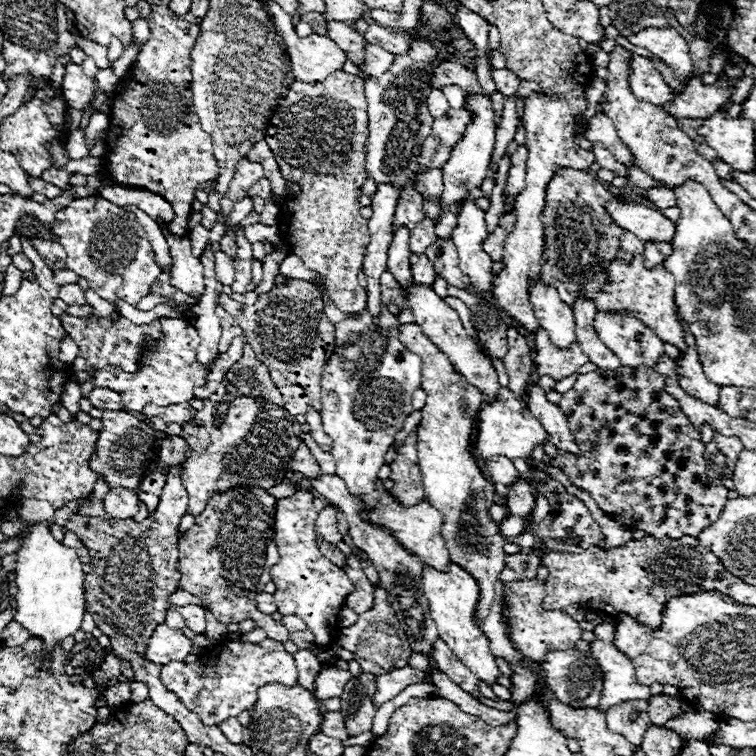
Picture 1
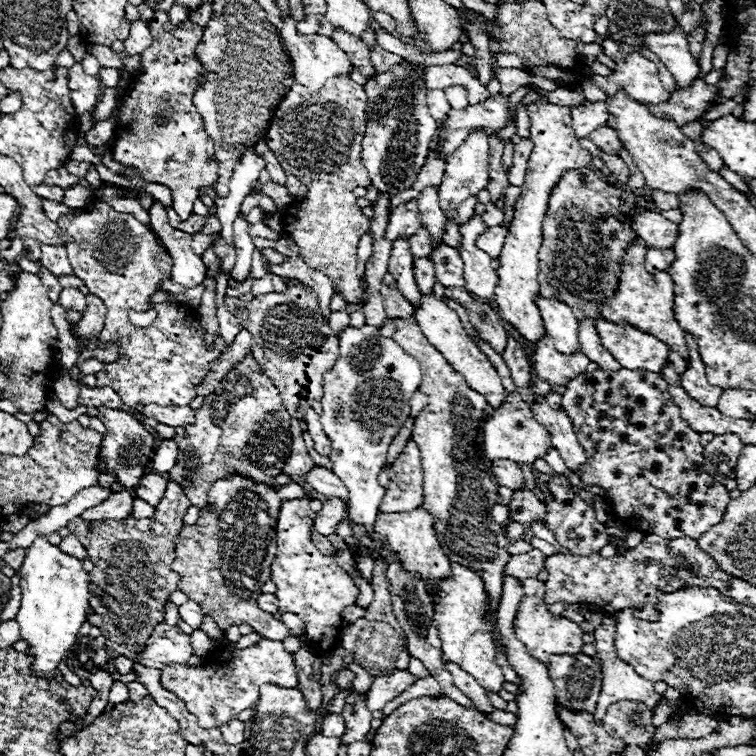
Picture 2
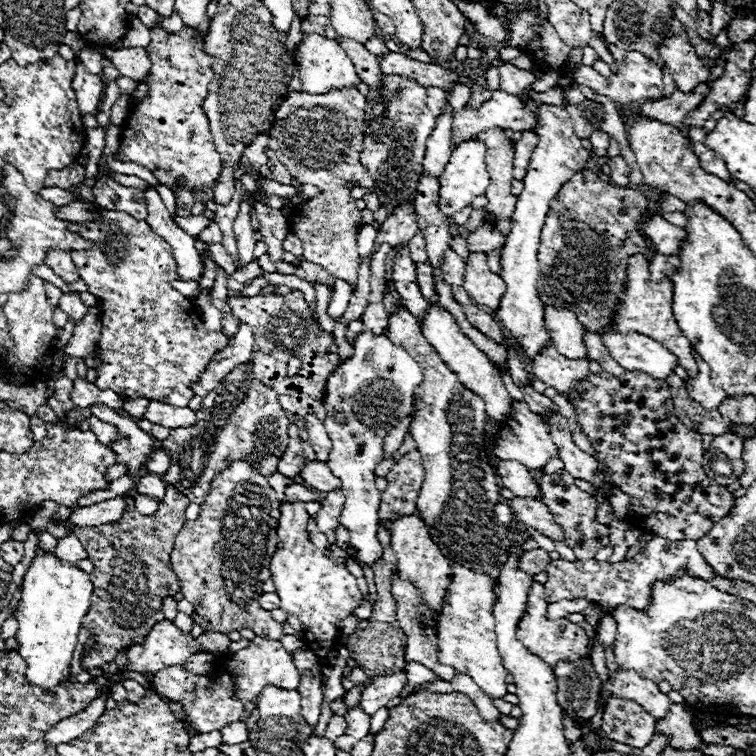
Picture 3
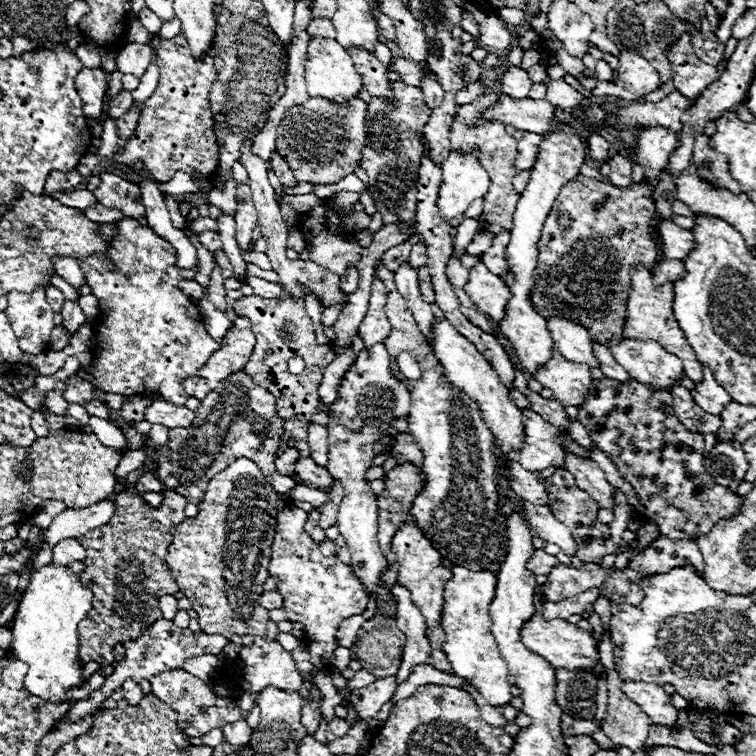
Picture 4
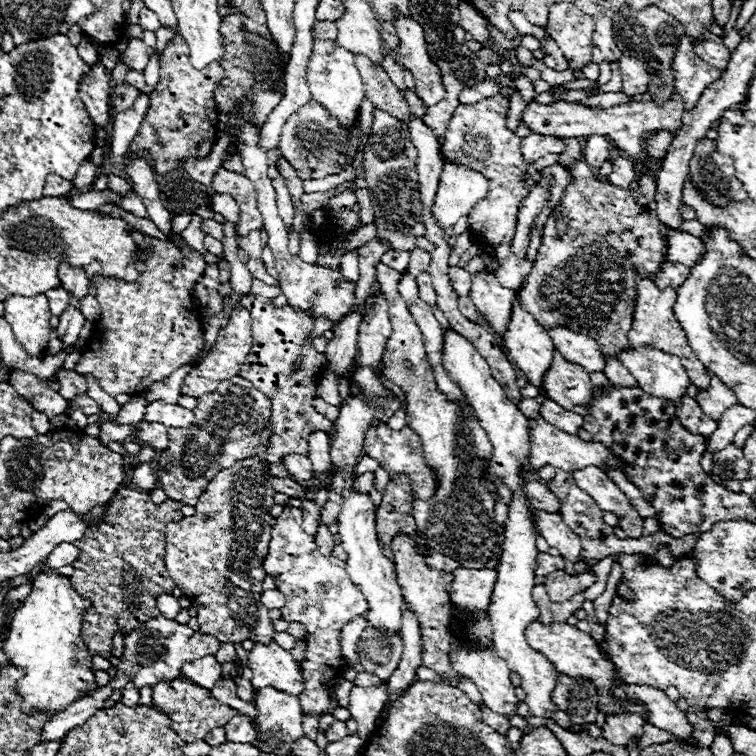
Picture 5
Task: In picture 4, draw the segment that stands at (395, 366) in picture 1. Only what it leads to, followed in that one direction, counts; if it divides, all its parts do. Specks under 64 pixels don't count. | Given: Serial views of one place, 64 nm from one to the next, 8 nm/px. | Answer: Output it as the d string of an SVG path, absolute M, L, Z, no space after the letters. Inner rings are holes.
M378 342L370 348L362 348L356 360L346 368L338 382L338 400L330 404L330 454L328 454L328 472L340 480L344 488L344 500L338 510L338 530L346 538L346 548L352 554L352 574L366 584L370 594L378 596L378 610L386 616L396 616L396 600L384 590L378 582L380 572L386 570L388 562L378 546L378 500L366 480L366 472L376 458L374 444L390 430L394 418L406 418L410 410L410 392L406 382L398 380L392 374L392 358L388 354L386 342ZM400 352L396 356L396 364L398 364L398 374L402 374L406 380L416 380L422 374L418 362L408 352Z

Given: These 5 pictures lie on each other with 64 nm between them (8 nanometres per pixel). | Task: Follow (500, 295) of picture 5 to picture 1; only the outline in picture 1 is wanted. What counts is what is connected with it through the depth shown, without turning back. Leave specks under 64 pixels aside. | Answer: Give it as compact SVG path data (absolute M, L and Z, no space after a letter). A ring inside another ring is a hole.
M468 196L458 204L458 224L452 230L452 242L458 248L460 268L470 278L472 286L478 290L492 290L492 260L484 252L482 242L486 240L486 222L484 210L476 206Z

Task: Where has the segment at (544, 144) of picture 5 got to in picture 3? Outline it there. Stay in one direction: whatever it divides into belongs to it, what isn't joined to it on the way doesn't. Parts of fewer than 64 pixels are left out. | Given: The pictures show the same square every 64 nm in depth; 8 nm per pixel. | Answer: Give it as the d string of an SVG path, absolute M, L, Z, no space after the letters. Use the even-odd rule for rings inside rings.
M522 132L522 138L516 142L514 146L514 180L522 180L526 170L528 170L528 162L530 162L530 154L536 148L538 138L534 132Z

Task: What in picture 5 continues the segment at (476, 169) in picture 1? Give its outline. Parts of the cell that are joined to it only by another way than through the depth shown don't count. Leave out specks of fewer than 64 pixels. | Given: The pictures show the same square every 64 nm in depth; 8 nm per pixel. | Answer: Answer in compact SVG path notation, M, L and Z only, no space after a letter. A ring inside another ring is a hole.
M446 160L432 212L438 224L446 230L452 228L460 216L468 214L486 194L488 178L484 174Z

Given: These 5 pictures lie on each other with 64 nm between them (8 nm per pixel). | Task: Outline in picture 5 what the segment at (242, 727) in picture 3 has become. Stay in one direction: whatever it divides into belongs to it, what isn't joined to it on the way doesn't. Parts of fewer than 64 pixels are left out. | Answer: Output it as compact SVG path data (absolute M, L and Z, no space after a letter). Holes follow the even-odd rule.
M242 714L234 716L232 722L228 722L228 726L226 726L226 740L240 742L240 744L254 742L256 740L256 730L250 724L250 718L242 716Z

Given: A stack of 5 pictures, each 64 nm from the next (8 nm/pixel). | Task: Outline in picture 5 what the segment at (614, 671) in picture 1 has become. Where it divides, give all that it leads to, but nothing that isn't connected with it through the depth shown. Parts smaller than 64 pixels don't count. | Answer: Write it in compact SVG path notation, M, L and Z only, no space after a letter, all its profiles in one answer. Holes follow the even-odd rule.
M628 684L624 690L632 700L638 700L646 706L650 724L668 730L680 738L686 738L688 742L694 740L692 726L688 724L686 714L676 708L676 704L664 694L664 690L656 686L640 686L640 684Z

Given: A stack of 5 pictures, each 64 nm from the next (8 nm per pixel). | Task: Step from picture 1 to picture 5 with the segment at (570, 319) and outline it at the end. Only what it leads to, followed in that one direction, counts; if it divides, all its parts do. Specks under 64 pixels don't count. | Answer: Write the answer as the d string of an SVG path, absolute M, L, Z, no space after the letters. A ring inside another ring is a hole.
M554 326L548 334L554 342L554 348L564 358L568 358L568 362L576 362L584 366L588 372L604 370L604 358L600 346L592 338L588 338L588 334L564 330L564 326Z

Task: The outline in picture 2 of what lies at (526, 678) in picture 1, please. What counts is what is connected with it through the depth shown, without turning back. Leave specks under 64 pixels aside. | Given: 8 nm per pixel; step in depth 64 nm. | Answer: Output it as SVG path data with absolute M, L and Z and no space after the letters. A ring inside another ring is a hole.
M396 318L394 338L408 354L418 358L418 362L422 366L422 384L418 390L428 396L428 404L416 416L414 430L412 430L412 440L418 442L422 472L424 472L424 502L422 502L422 506L438 518L436 536L438 536L438 542L442 544L444 554L450 560L474 570L484 580L484 584L486 584L484 588L488 594L488 614L486 616L488 616L488 620L494 620L496 608L498 608L500 598L502 598L502 572L504 572L504 566L510 558L510 554L506 552L506 546L510 540L504 536L504 526L494 522L490 516L490 508L500 502L500 496L496 492L496 484L492 482L492 474L488 472L486 464L482 470L484 460L480 456L480 444L482 444L480 442L480 426L482 426L482 418L484 418L484 410L488 408L488 402L482 394L472 390L464 382L464 376L458 374L446 362L446 358L424 338L424 334L420 332L414 318L406 318L406 320Z

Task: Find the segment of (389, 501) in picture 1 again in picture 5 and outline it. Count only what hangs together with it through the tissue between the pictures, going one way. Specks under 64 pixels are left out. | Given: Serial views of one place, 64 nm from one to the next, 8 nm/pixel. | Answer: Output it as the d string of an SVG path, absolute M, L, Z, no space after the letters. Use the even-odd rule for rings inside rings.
M398 534L392 544L392 554L394 554L394 562L396 562L396 574L398 574L398 584L404 592L404 598L408 602L408 606L416 612L418 620L420 620L420 628L422 628L422 638L424 638L424 656L422 656L422 664L432 668L438 674L444 676L454 676L460 678L456 672L452 672L450 668L450 634L448 634L448 624L450 624L450 616L452 616L452 604L446 592L446 584L454 578L452 572L440 572L440 570L432 570L424 556L420 552L416 552L416 540L412 534Z

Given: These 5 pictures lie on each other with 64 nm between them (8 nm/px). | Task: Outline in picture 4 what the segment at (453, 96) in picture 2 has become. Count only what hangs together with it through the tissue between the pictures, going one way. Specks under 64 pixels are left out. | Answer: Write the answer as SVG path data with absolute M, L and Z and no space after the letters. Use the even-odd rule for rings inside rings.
M480 84L466 86L464 90L458 90L458 92L456 92L456 106L470 104L476 96L480 96L480 94L484 94L484 92L486 92L486 90L484 90L484 86L480 86Z

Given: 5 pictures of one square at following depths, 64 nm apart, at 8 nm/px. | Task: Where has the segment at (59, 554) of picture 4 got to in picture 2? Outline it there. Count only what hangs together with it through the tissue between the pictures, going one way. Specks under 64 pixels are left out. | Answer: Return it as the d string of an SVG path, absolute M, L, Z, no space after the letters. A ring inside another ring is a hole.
M68 534L60 544L60 550L64 550L66 554L72 554L80 560L88 560L88 554L86 554L86 548L80 544L80 540L74 536L74 534Z

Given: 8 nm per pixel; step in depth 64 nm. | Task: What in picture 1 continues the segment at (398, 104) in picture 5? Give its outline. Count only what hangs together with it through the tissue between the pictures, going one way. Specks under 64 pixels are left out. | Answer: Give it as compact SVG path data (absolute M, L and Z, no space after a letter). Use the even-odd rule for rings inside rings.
M330 20L326 22L326 36L332 38L344 52L346 52L346 58L352 60L354 64L360 64L362 58L364 58L364 38L348 24L344 22L336 22L336 20Z

